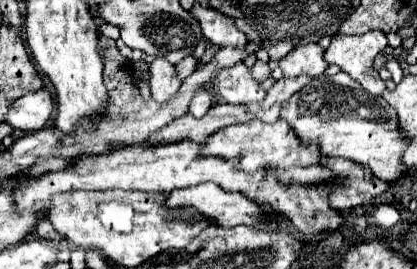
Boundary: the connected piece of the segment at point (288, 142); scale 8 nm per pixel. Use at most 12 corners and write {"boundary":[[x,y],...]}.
{"boundary":[[279,119],[223,127],[201,157],[237,159],[249,175],[281,181],[331,181],[315,145]]}

